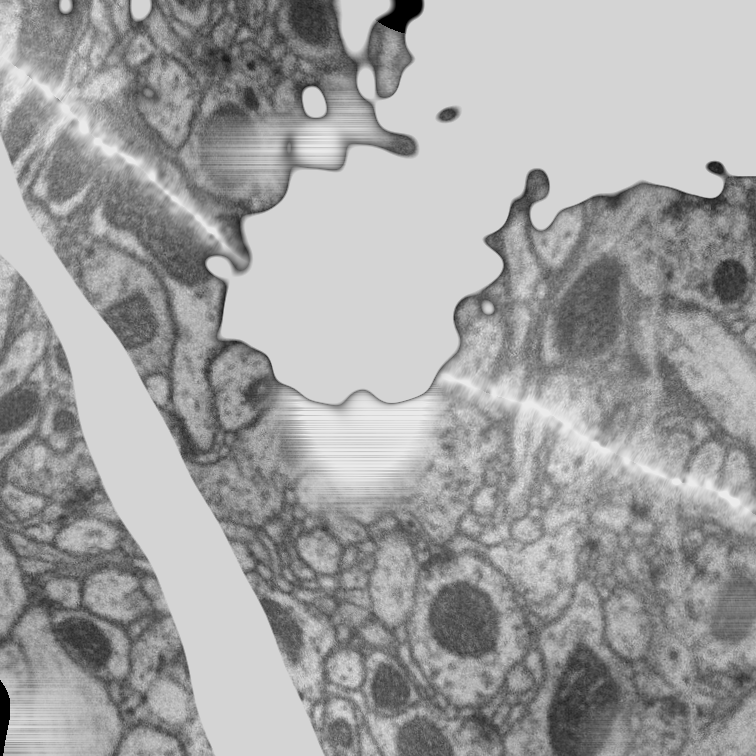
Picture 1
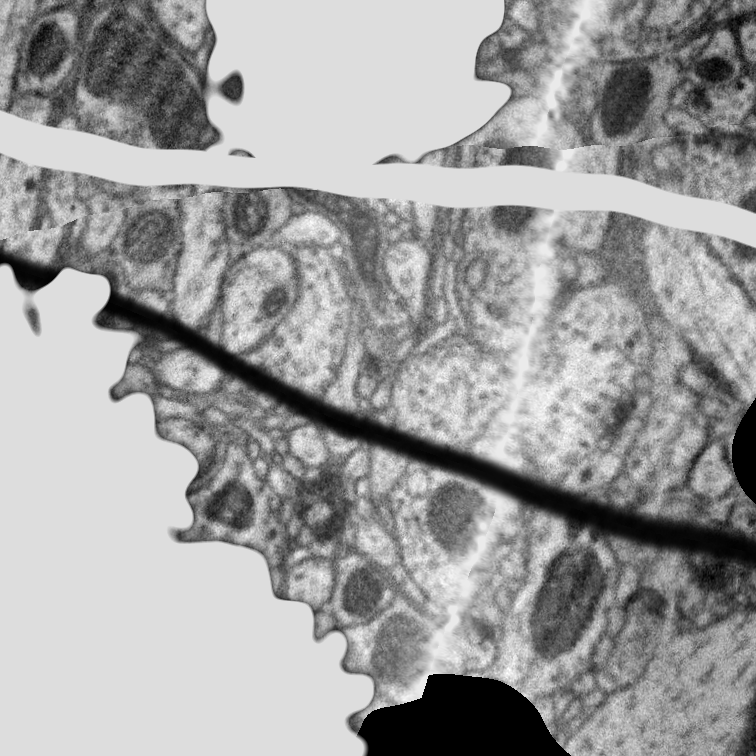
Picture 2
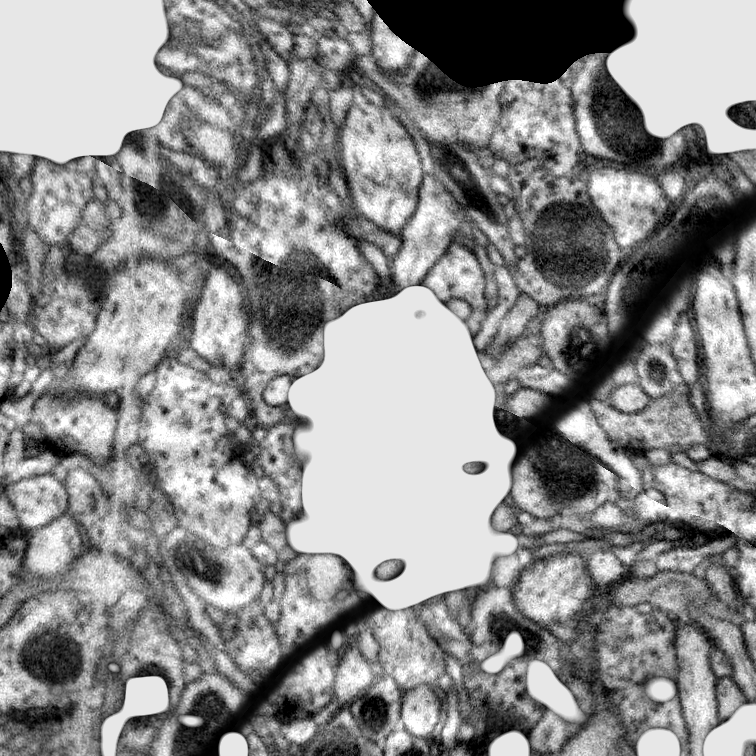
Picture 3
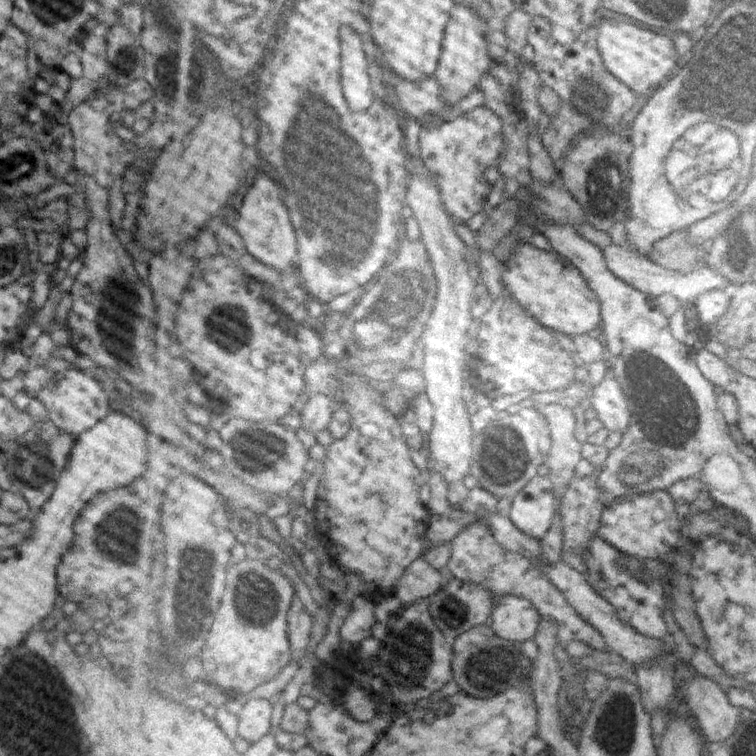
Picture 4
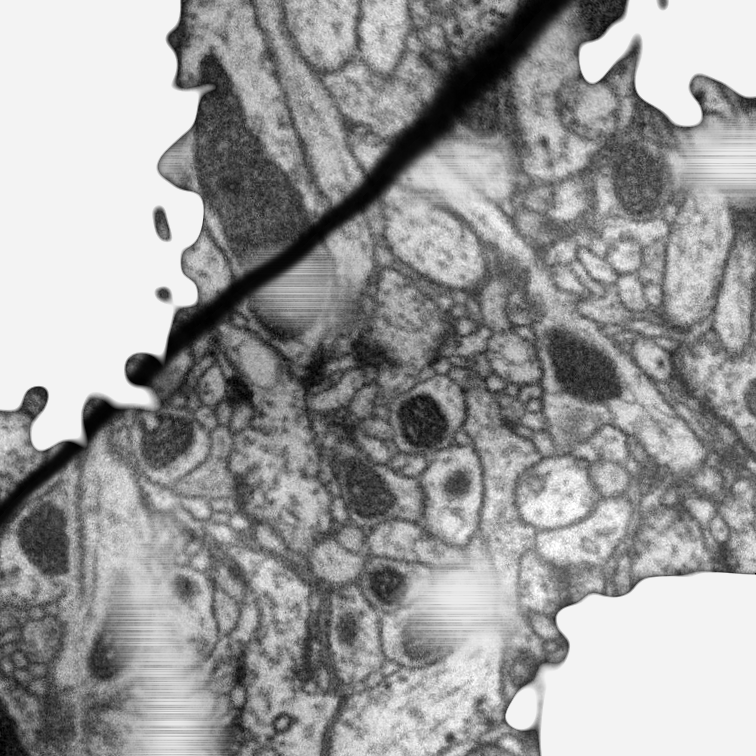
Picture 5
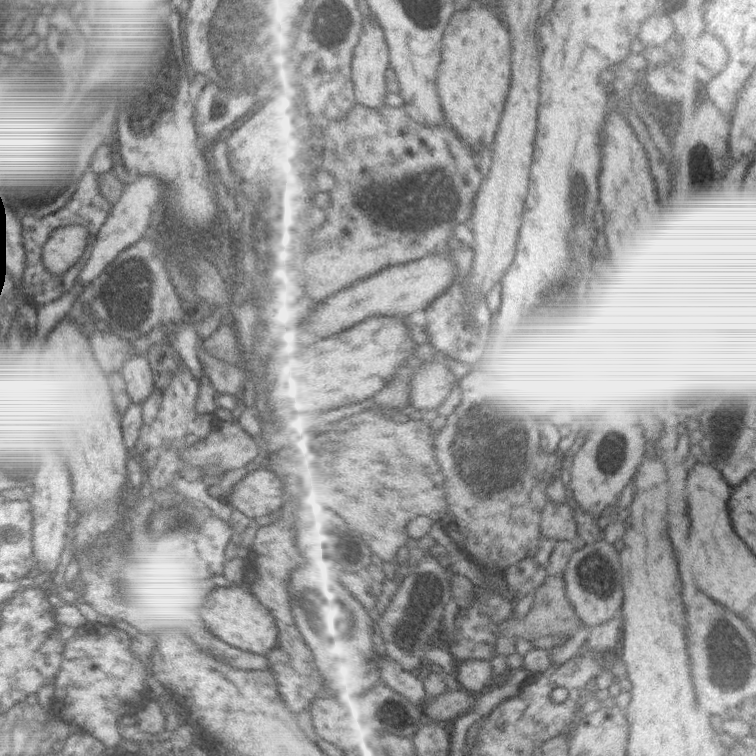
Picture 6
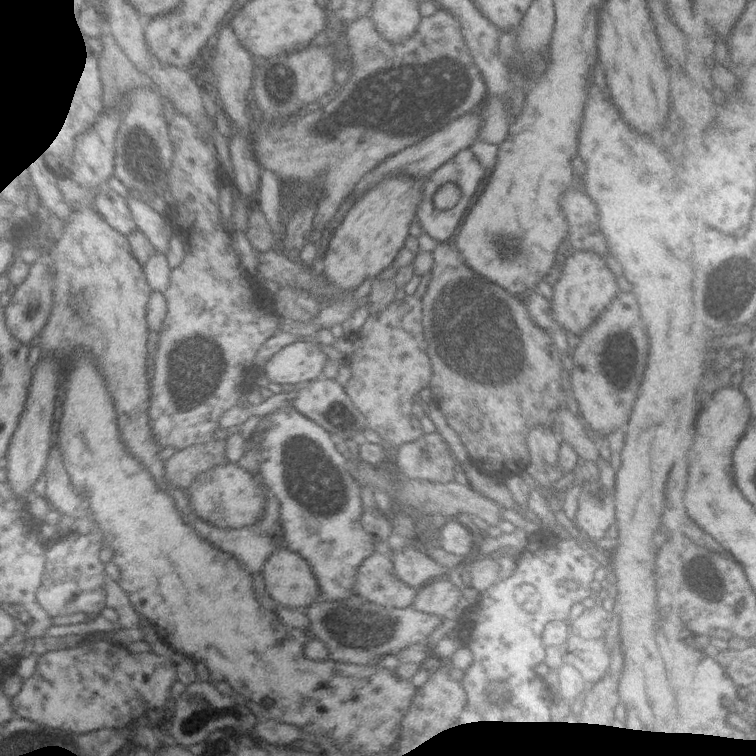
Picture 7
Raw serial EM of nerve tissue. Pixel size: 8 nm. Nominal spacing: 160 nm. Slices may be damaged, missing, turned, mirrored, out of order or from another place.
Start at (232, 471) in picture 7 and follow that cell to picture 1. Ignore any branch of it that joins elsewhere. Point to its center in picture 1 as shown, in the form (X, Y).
(112, 593)

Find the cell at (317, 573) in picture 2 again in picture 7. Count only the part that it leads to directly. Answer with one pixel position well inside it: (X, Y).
(289, 580)

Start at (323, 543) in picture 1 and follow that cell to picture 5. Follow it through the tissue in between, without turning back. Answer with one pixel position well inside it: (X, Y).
(453, 487)

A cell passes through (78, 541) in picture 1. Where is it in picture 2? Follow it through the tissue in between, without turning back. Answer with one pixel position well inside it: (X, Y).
(199, 369)

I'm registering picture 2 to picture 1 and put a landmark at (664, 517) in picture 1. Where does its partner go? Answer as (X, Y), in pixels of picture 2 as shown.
(649, 482)

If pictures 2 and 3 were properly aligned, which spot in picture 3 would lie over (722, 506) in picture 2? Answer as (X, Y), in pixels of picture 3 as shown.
(40, 555)

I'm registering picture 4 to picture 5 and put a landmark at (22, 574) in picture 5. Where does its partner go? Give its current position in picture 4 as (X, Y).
(94, 571)

